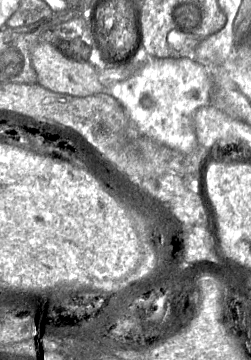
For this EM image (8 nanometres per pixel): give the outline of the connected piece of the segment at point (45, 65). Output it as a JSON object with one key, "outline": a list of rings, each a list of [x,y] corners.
{"outline":[[[47,42],[33,47],[31,62],[37,83],[56,93],[86,97],[105,91],[93,65],[68,58]]]}

